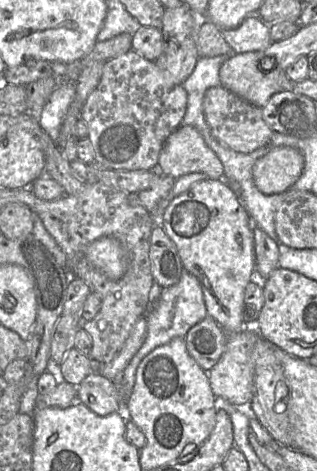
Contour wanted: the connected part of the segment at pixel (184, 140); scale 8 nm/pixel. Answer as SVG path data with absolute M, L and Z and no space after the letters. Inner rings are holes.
M180 125L167 138L157 167L162 174L174 179L195 172L205 174L207 179L224 178L220 159L205 143L199 131L190 125Z

